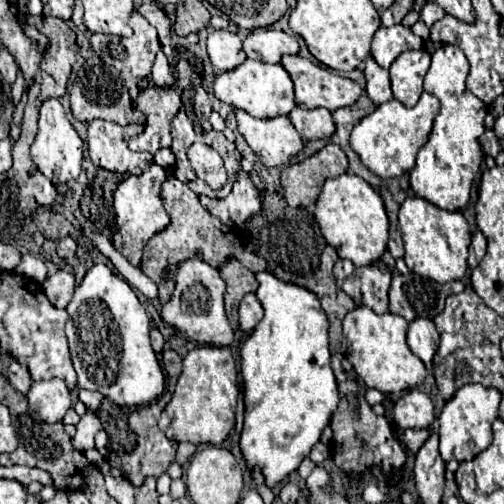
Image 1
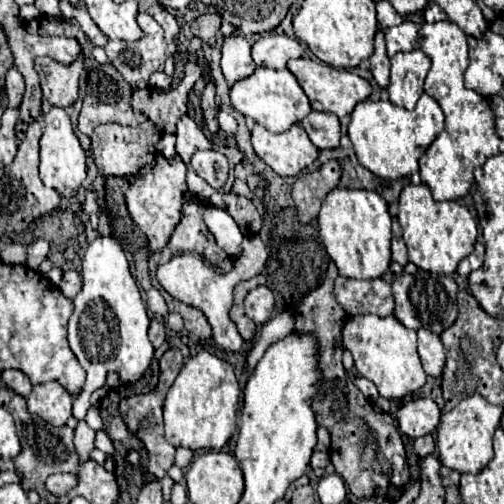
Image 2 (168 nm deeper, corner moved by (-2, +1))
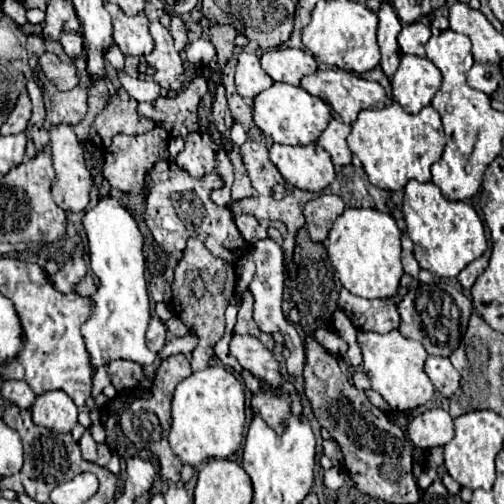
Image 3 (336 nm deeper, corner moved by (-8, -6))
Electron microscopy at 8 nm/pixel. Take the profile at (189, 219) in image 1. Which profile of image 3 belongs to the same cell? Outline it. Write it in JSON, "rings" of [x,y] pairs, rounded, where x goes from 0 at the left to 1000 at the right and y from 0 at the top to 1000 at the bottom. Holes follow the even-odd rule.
{"rings":[[[377,474],[365,510],[357,514],[349,542],[345,542],[345,593],[341,593],[341,609],[349,629],[361,633],[361,641],[373,649],[373,657],[381,665],[389,665],[393,688],[381,696],[381,736],[397,736],[405,728],[413,728],[417,712],[425,708],[425,685],[437,677],[437,669],[444,665],[444,613],[456,601],[456,589],[464,581],[468,569],[468,542],[464,530],[452,526],[444,514],[425,510],[405,482],[397,482],[393,474]],[[385,554],[405,554],[405,593],[389,593],[381,585],[381,562]]]}

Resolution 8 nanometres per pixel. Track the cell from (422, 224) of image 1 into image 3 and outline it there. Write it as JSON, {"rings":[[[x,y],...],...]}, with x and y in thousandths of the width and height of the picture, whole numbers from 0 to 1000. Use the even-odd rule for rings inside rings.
{"rings":[[[813,359],[802,371],[802,435],[806,462],[821,482],[821,506],[837,534],[873,550],[905,550],[929,522],[948,514],[964,490],[960,446],[937,407],[921,399],[889,399],[861,363]]]}

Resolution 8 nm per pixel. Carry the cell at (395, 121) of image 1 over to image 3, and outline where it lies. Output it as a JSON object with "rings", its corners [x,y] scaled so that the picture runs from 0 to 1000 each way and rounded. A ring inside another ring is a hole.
{"rings":[[[774,204],[762,216],[722,216],[698,244],[698,264],[690,268],[690,292],[718,319],[734,363],[766,379],[790,379],[813,355],[833,363],[853,359],[853,331],[877,312],[881,284],[877,240],[857,208],[825,228],[806,224],[790,204]]]}

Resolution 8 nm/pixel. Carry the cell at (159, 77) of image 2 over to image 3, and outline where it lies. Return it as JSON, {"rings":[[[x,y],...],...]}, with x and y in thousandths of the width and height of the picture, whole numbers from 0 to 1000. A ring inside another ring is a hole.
{"rings":[[[234,145],[242,173],[270,196],[270,200],[306,200],[317,192],[317,169],[306,161],[278,161],[262,157],[258,149]]]}

